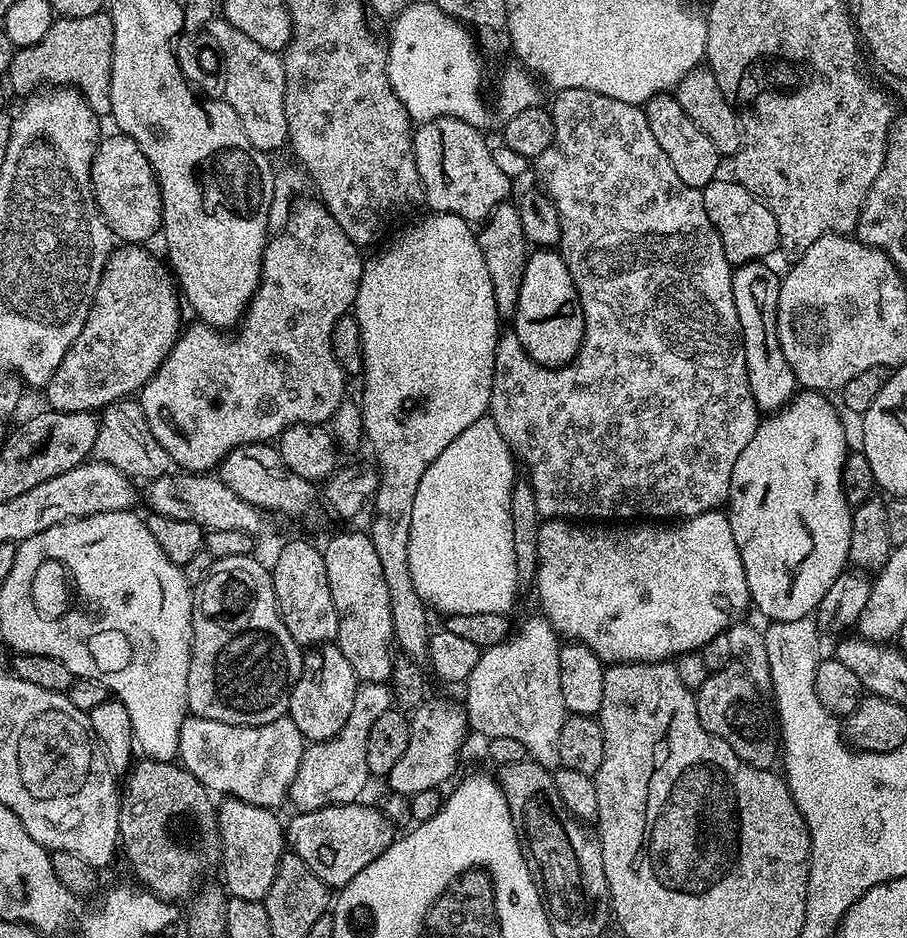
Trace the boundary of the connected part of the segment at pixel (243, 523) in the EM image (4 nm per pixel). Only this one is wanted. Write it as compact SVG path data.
M169 474L147 481L148 504L157 516L192 520L208 532L234 530L259 534L264 528L265 513L238 498L216 474Z

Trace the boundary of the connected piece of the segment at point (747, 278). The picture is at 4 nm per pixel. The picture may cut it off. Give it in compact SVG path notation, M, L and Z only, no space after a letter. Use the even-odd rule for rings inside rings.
M764 262L739 265L732 274L732 293L734 306L738 310L740 335L744 337L750 394L761 413L771 414L784 408L791 402L792 397L797 395L798 381L795 370L790 366L790 362L786 362L786 354L782 354L782 346L778 342L776 315L781 277L778 272L776 276L775 270L767 268L766 265Z

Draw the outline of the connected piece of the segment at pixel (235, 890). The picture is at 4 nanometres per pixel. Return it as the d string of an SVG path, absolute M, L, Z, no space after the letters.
M225 797L217 805L221 846L220 871L224 874L223 885L231 897L245 898L246 901L263 901L277 873L278 862L286 850L286 830L279 822L273 809L254 806L245 800Z

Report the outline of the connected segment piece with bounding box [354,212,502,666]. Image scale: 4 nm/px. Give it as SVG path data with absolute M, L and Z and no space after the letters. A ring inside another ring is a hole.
M449 212L428 214L425 220L420 220L413 228L406 229L389 248L382 249L377 256L371 257L369 255L364 262L354 305L354 315L362 338L362 358L364 359L364 371L362 373L364 397L359 397L358 400L360 417L364 427L365 441L369 445L372 443L372 452L376 455L374 464L380 473L380 484L376 488L375 496L370 501L370 513L372 512L370 535L374 542L374 550L382 562L382 575L386 578L386 590L390 590L390 614L392 615L392 635L395 647L403 655L424 666L428 664L429 609L421 600L420 595L416 593L408 565L410 518L414 506L414 494L418 494L418 482L422 482L422 474L426 474L430 462L434 462L434 458L438 458L438 454L442 454L442 450L446 450L446 446L450 446L450 442L454 442L454 438L458 438L458 434L462 434L462 430L466 430L466 426L474 426L474 422L478 422L478 418L482 418L488 412L488 403L494 382L494 350L496 349L496 341L502 333L502 326L500 326L502 318L498 314L494 302L494 286L490 286L490 270L486 270L486 261L482 259L482 250L476 241L473 225Z

